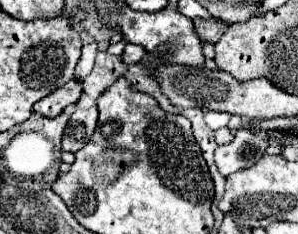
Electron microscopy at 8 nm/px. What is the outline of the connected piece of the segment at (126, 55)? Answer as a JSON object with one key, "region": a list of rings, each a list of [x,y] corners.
{"region":[[[125,44],[125,50],[123,50],[123,62],[129,62],[129,64],[135,64],[143,58],[145,54],[145,48],[143,46],[137,46],[137,44]]]}

